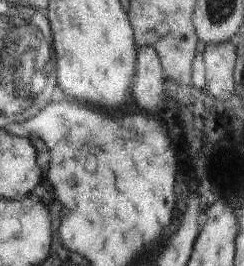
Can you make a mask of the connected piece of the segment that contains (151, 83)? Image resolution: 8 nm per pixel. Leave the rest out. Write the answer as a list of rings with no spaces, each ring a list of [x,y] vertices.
[[[142,47],[138,56],[134,99],[142,111],[156,113],[164,99],[163,67],[154,47]]]

